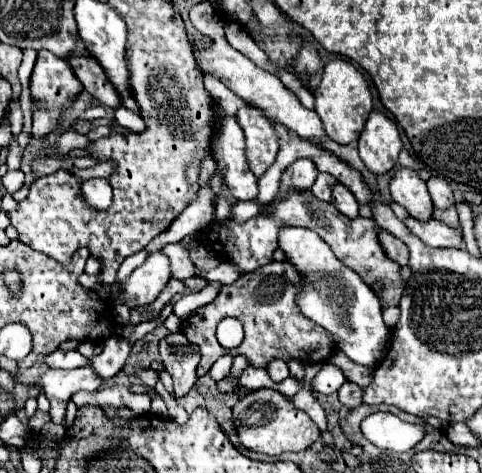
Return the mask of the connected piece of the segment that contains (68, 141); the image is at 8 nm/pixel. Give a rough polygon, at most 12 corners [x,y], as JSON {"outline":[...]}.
{"outline":[[68,130],[58,140],[58,152],[84,150],[90,140]]}

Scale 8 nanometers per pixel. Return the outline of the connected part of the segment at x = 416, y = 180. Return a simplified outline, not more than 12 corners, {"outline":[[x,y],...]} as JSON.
{"outline":[[400,168],[390,194],[416,220],[432,218],[432,200],[418,172]]}

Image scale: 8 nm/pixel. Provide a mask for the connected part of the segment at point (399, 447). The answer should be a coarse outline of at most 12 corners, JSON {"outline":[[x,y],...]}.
{"outline":[[390,412],[362,422],[378,448],[408,452],[426,431]]}

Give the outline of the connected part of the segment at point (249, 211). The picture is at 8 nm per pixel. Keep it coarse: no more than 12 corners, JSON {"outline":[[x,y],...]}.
{"outline":[[238,202],[232,218],[244,224],[260,212],[256,202]]}

